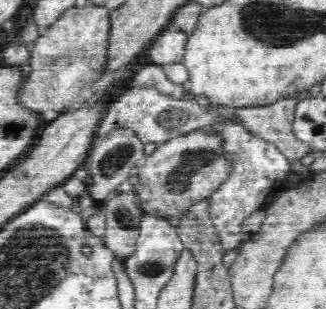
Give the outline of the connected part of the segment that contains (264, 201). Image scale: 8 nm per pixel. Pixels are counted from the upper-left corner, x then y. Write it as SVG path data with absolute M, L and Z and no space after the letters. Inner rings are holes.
M223 120L220 125L219 122L215 122L211 127L203 129L211 130L220 136L225 158L230 161L230 174L210 193L209 215L213 225L218 229L219 241L222 241L225 248L232 250L246 237L241 232L243 219L247 219L253 211L267 207L288 189L287 175L292 171L291 162L271 142L253 135L241 124L231 120Z

